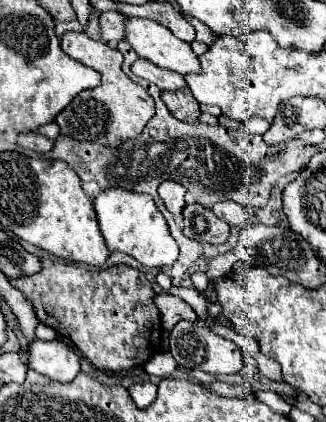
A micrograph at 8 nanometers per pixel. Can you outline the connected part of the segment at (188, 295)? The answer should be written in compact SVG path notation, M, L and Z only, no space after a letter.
M172 286L170 290L168 290L170 294L174 294L174 296L178 296L178 298L182 298L184 302L188 302L192 308L194 308L194 312L200 316L200 318L210 318L208 316L208 312L206 312L206 306L208 306L208 300L196 290L196 288L182 288L182 286Z

